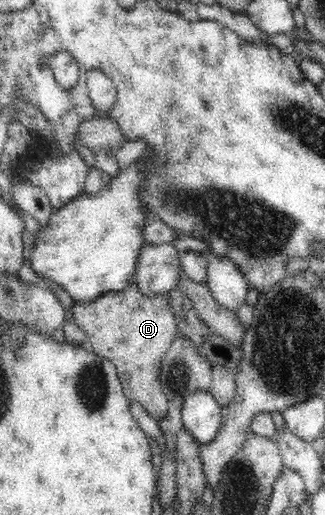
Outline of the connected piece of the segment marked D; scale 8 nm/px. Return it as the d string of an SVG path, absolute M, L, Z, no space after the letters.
M135 283L118 293L108 293L86 303L76 303L71 310L75 324L83 329L92 350L102 359L109 360L116 367L123 391L128 400L136 400L148 414L161 423L168 414L167 398L160 382L161 362L166 351L172 346L179 330L172 305L167 295L145 296Z

